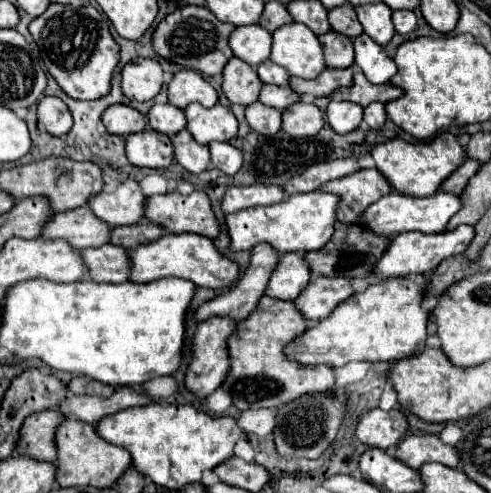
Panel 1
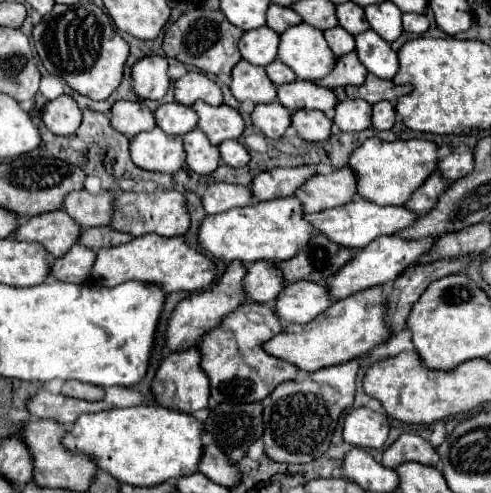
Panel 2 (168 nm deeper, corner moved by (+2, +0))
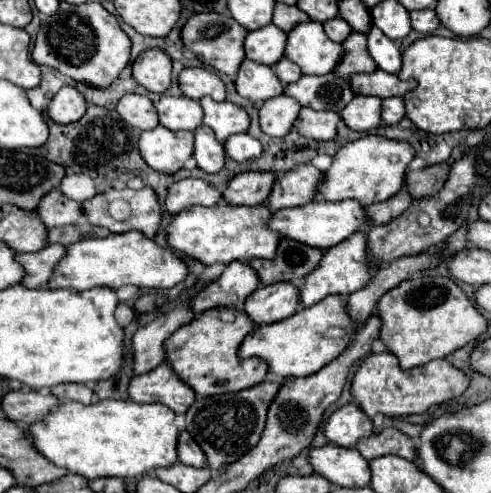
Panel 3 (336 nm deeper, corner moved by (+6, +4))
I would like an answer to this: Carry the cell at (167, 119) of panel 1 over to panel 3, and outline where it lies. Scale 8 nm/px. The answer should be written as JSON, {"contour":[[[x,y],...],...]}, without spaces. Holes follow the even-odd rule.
{"contour":[[[162,96],[156,108],[160,124],[168,130],[196,130],[202,124],[202,108],[198,100],[186,96]]]}

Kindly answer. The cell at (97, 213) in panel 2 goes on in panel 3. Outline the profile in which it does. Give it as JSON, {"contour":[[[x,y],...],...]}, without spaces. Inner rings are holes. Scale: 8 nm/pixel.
{"contour":[[[52,190],[42,198],[42,202],[36,208],[38,218],[48,226],[68,226],[78,224],[80,218],[84,218],[84,210],[76,200],[70,200],[62,196],[60,190]]]}

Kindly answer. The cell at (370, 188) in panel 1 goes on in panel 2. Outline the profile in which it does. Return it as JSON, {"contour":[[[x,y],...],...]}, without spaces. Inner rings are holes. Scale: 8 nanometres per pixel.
{"contour":[[[348,166],[332,170],[328,174],[316,174],[308,178],[298,190],[296,198],[306,212],[320,212],[348,204],[356,196],[356,178]]]}

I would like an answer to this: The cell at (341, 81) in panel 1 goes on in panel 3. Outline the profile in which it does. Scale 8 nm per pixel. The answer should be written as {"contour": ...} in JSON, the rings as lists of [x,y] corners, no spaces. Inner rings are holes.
{"contour":[[[352,32],[350,38],[342,44],[342,48],[344,48],[344,58],[334,70],[342,78],[348,78],[352,74],[370,74],[376,70],[376,64],[366,50],[366,34]]]}

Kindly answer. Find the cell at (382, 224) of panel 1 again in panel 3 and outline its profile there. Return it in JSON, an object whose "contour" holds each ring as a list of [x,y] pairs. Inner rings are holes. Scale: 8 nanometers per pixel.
{"contour":[[[316,200],[298,208],[288,208],[288,210],[278,210],[272,214],[270,228],[280,232],[284,238],[316,246],[316,248],[332,248],[340,244],[344,238],[352,236],[360,228],[368,224],[368,214],[366,208],[356,202],[356,200],[342,200],[342,202],[324,202]]]}

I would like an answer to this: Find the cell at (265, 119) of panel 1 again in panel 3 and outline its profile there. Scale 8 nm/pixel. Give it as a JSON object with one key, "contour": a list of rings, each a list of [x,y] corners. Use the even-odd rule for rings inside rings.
{"contour":[[[276,96],[272,100],[266,100],[260,110],[258,110],[258,118],[260,118],[260,128],[264,134],[268,136],[286,136],[292,128],[292,122],[296,120],[298,112],[300,112],[300,102],[296,102],[290,96]]]}

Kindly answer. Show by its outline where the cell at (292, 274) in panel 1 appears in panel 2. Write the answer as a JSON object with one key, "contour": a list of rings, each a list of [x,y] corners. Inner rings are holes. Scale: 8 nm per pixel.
{"contour":[[[252,262],[242,280],[242,288],[248,300],[258,304],[272,304],[284,288],[284,278],[272,262]]]}

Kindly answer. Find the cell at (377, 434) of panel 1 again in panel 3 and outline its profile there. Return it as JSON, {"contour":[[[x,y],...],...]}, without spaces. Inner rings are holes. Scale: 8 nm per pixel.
{"contour":[[[350,402],[332,412],[326,424],[326,438],[336,446],[352,448],[356,446],[358,440],[368,438],[372,434],[374,434],[372,420],[360,410],[356,402]]]}

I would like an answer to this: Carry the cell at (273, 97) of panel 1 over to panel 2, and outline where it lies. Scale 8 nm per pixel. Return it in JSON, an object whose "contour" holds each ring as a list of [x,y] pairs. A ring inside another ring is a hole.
{"contour":[[[296,80],[284,86],[278,86],[278,102],[286,106],[290,112],[306,108],[306,110],[320,110],[328,112],[334,110],[338,104],[338,94],[330,88],[318,86],[310,80]]]}

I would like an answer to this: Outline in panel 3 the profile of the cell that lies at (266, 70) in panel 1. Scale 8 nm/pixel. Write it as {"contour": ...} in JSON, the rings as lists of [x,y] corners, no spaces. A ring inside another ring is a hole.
{"contour":[[[282,58],[282,60],[278,60],[278,62],[274,64],[274,74],[276,74],[282,82],[286,82],[286,84],[296,82],[296,80],[302,76],[300,68],[298,68],[294,62],[286,60],[286,58]]]}

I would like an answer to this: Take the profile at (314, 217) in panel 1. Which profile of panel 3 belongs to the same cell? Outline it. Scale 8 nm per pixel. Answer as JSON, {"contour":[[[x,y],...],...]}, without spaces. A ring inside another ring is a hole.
{"contour":[[[218,204],[214,208],[192,206],[178,212],[168,226],[168,242],[172,248],[194,256],[202,264],[210,266],[216,262],[230,264],[246,258],[274,258],[276,246],[282,240],[280,234],[268,230],[270,210],[266,204],[260,206],[228,206]]]}

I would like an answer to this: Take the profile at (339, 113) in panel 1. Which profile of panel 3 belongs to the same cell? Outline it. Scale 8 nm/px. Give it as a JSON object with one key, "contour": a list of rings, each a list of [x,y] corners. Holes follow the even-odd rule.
{"contour":[[[354,96],[352,102],[340,112],[340,118],[350,130],[370,132],[380,126],[380,98],[376,96]]]}

